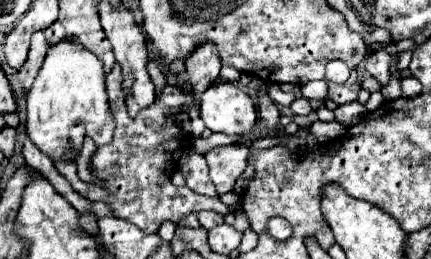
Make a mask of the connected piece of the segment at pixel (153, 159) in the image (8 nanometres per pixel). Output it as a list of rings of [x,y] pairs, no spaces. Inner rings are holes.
[[[115,64],[111,74],[107,74],[107,94],[111,104],[111,114],[115,118],[115,134],[113,142],[107,146],[97,148],[95,160],[93,160],[93,176],[107,182],[107,190],[111,194],[109,206],[113,208],[113,214],[117,218],[125,218],[139,226],[143,232],[151,234],[157,232],[159,224],[163,220],[177,222],[179,218],[199,212],[199,210],[215,210],[223,216],[229,214],[229,208],[219,200],[211,196],[203,196],[193,192],[191,188],[175,188],[171,184],[171,174],[175,170],[175,162],[185,154],[189,144],[187,134],[177,132],[173,138],[159,138],[155,130],[163,128],[163,124],[173,122],[173,118],[165,116],[165,110],[171,108],[173,112],[185,104],[185,92],[177,86],[165,86],[159,102],[151,104],[147,110],[143,110],[137,118],[129,118],[125,110],[125,96],[121,90],[121,72]]]

